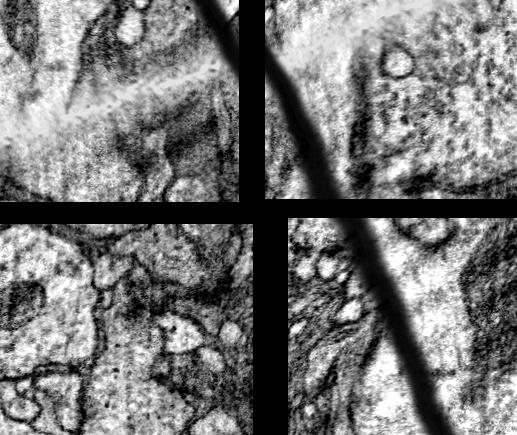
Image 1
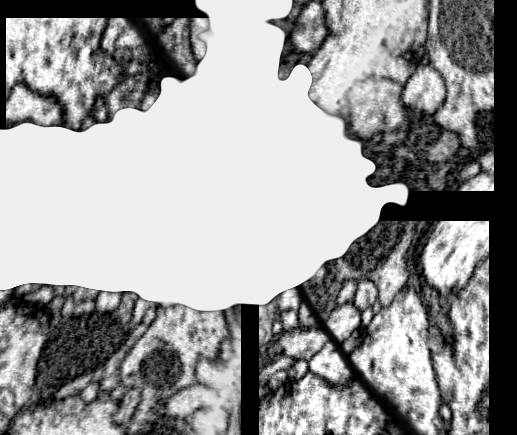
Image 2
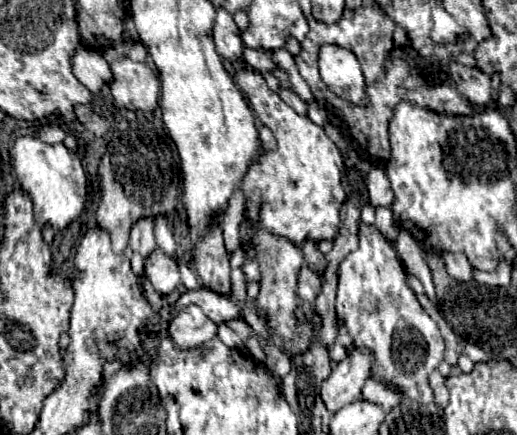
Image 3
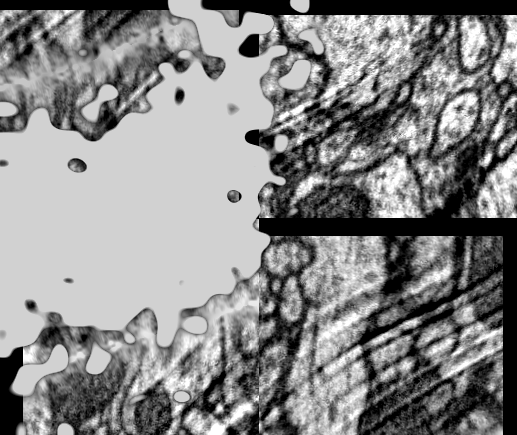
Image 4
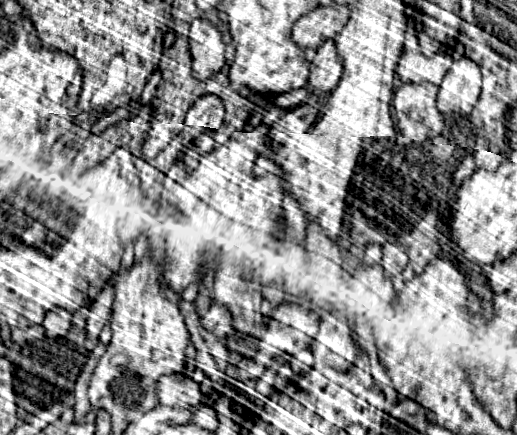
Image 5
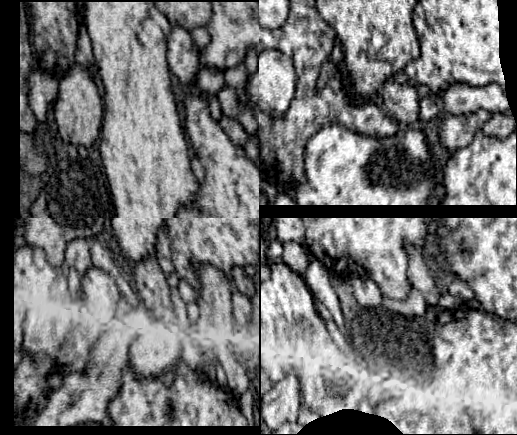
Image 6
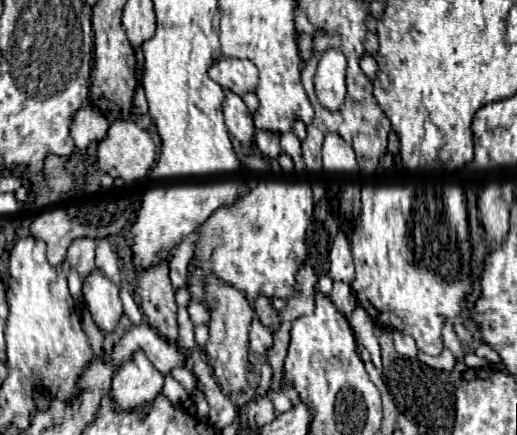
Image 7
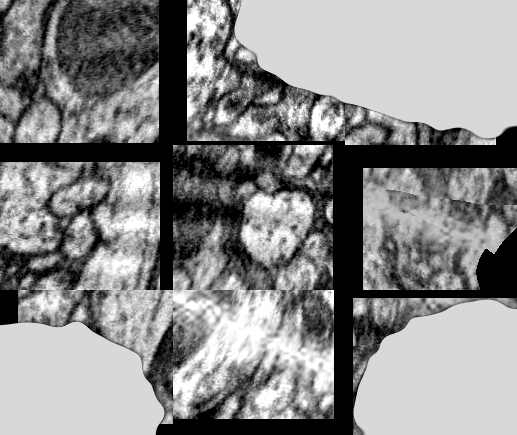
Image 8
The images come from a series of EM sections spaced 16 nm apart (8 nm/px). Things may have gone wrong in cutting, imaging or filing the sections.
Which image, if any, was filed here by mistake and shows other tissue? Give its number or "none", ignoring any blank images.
1

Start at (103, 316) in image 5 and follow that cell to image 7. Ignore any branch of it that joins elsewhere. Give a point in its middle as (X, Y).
(361, 323)

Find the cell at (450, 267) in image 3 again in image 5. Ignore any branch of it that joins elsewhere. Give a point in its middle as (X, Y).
(56, 324)

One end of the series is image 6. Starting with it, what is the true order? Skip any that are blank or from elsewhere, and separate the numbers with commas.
6, 7, 3, 4, 2, 8, 5

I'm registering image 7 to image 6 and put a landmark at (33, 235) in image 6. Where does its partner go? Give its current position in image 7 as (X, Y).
(37, 226)

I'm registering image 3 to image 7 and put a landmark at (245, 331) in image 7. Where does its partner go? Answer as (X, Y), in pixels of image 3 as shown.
(294, 280)

